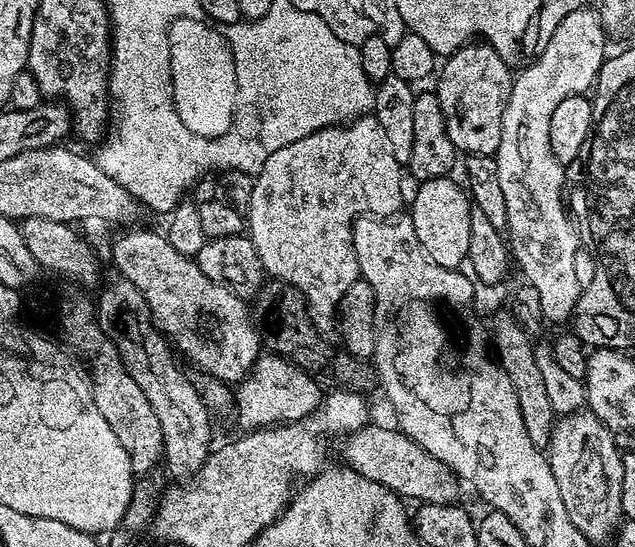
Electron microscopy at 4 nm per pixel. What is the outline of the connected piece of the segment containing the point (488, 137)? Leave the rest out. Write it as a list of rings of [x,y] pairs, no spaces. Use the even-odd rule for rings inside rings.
[[[481,39],[462,45],[448,54],[444,61],[435,92],[443,107],[451,143],[461,155],[494,156],[501,138],[503,111],[507,111],[507,103],[511,99],[514,70],[493,50],[492,45]]]

